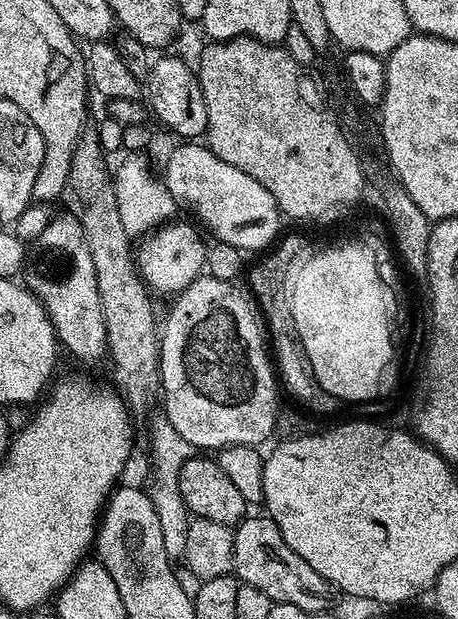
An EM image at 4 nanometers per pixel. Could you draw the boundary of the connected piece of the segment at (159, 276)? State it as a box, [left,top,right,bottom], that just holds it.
[137,221,208,297]

